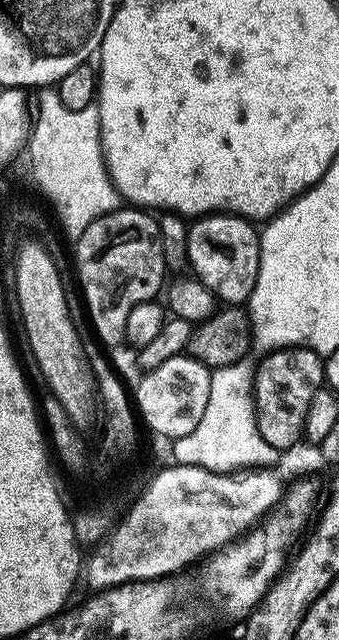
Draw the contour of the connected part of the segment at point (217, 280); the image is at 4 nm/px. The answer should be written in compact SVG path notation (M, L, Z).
M210 213L188 224L186 253L192 274L222 304L248 304L259 273L261 236L250 220L228 213Z

